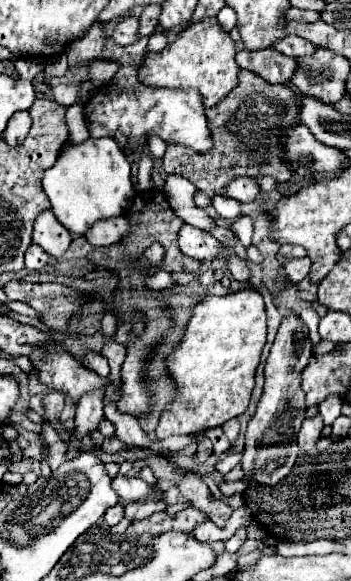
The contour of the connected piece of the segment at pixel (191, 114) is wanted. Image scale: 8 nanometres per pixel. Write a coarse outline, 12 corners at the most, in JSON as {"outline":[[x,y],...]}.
{"outline":[[138,68],[114,76],[120,94],[84,106],[92,138],[128,134],[124,152],[150,136],[210,150],[196,90],[152,88]]}

